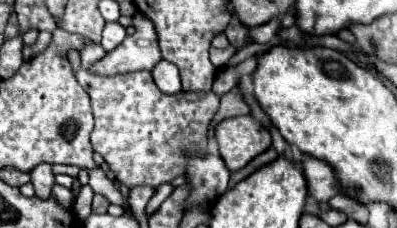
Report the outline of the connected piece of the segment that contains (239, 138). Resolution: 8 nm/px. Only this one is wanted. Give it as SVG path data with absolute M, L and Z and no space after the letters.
M235 116L235 118L227 118L227 120L219 122L215 126L215 140L219 144L219 154L225 160L225 166L229 170L243 168L251 158L255 158L257 154L261 154L263 150L267 150L271 146L269 132L251 116Z

